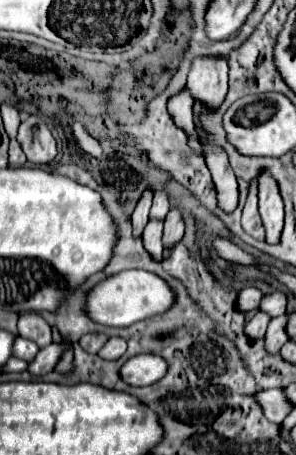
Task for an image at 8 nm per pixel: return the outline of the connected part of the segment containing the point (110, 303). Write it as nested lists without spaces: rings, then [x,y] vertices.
[[[123,271],[117,275],[111,275],[109,279],[101,281],[95,289],[87,295],[87,315],[109,327],[129,327],[137,321],[155,317],[171,309],[171,303],[175,303],[173,289],[167,281],[161,281],[159,275],[149,271]]]

